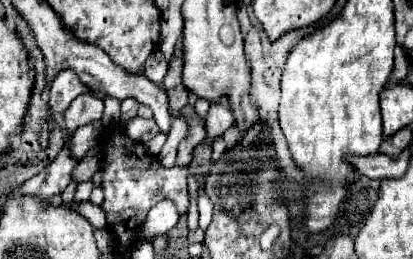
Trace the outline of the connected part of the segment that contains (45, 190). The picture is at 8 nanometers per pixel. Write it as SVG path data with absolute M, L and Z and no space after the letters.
M64 146L64 150L58 154L58 158L50 166L46 166L38 176L26 180L20 186L20 192L36 196L36 198L44 198L44 200L48 200L56 194L62 194L64 188L72 180L74 166L76 166L76 160L70 158L70 154Z

